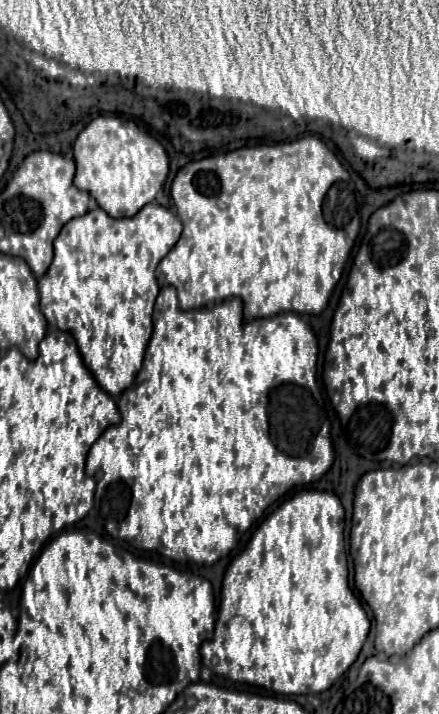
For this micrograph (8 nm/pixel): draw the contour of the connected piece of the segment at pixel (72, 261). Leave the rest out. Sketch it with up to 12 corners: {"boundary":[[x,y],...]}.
{"boundary":[[158,202],[72,218],[38,278],[112,396],[142,368],[156,266],[182,232]]}

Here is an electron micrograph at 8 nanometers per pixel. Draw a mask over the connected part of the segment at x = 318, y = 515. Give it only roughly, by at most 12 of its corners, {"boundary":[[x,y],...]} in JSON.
{"boundary":[[296,492],[226,568],[214,674],[318,694],[370,620],[336,494]]}

